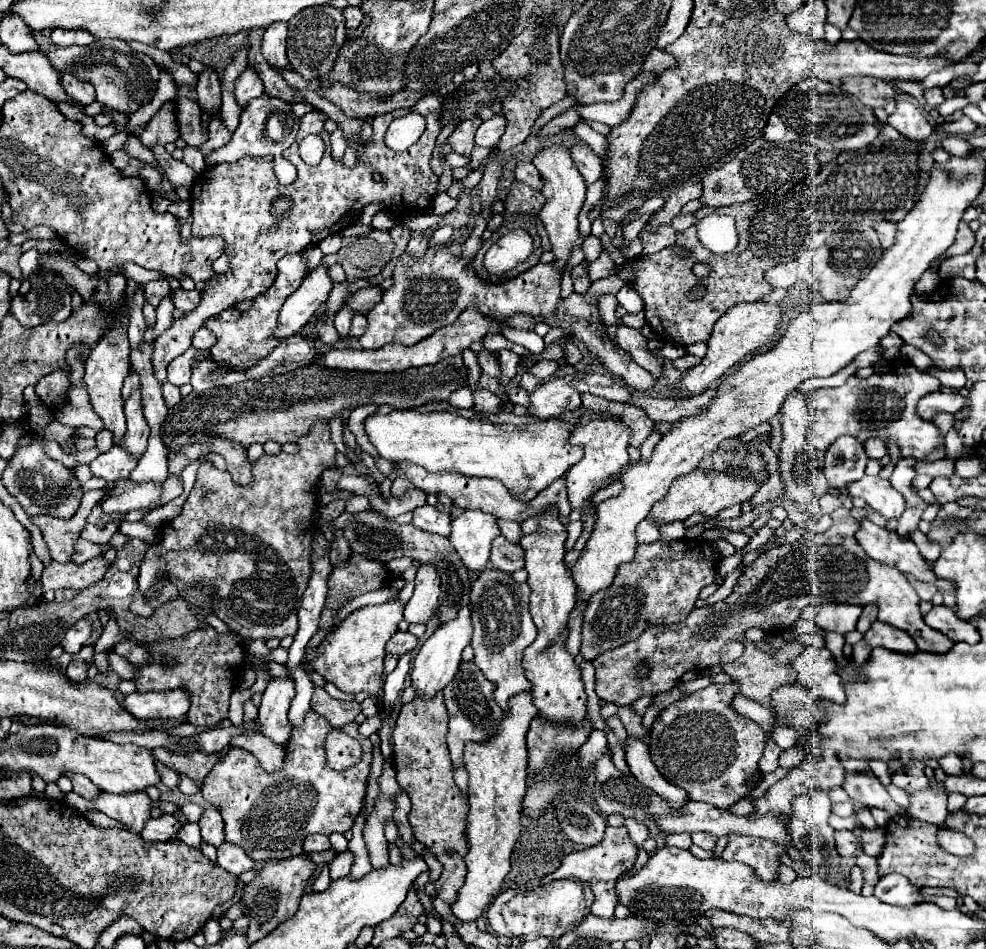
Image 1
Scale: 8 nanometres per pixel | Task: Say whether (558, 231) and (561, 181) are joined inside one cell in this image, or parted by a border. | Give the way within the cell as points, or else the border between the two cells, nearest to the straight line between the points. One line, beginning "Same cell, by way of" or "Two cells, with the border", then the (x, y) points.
Same cell, by way of (574, 205)

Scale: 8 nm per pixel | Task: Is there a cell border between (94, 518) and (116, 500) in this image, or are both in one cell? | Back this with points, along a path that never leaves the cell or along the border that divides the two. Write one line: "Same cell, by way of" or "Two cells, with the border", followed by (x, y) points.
Two cells, with the border (98, 504), (101, 504), (102, 512), (125, 514)

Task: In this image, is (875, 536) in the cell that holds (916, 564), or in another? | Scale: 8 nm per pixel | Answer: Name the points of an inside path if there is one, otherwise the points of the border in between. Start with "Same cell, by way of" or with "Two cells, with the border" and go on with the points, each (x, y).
Same cell, by way of (872, 541)

